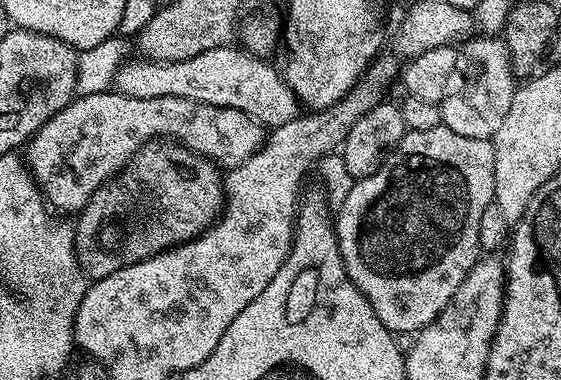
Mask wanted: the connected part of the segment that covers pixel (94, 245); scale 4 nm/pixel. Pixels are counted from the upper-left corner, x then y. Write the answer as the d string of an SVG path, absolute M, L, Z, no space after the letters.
M171 140L150 142L136 153L121 173L98 188L98 192L94 192L83 210L79 211L72 235L76 259L85 278L108 278L130 264L146 260L161 250L169 250L203 234L217 221L221 209L222 174L215 162L193 154L185 146Z

